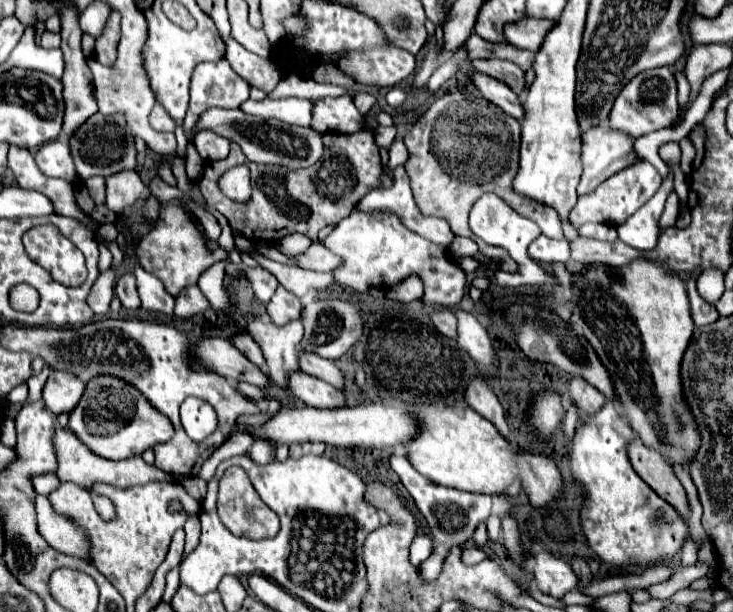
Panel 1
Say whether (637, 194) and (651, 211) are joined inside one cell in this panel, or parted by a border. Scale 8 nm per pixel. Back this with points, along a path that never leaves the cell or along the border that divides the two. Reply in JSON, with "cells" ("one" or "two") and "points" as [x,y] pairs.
{"cells":"two","points":[[615,227],[625,223],[635,211],[638,211],[645,205],[660,189],[662,180]]}

